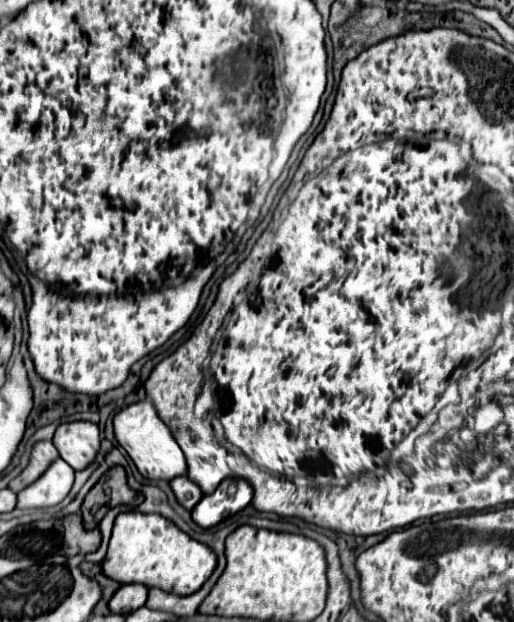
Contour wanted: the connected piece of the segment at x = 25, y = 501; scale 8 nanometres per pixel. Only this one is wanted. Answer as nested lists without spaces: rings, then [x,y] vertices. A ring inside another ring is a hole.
[[[56,459],[44,475],[40,475],[30,487],[18,493],[18,509],[44,509],[58,505],[72,489],[74,469],[62,459]]]

